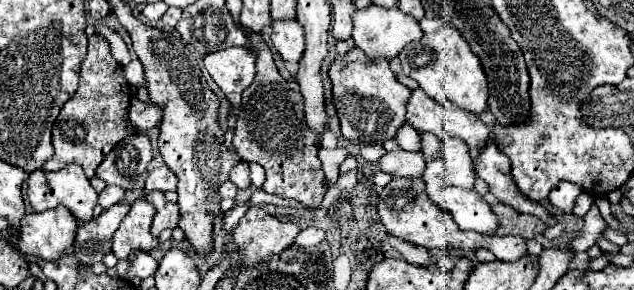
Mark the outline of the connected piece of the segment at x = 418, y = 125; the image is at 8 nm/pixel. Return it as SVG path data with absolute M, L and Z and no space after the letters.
M420 88L412 92L410 100L406 102L406 120L418 130L418 132L432 132L436 134L440 140L444 138L460 138L468 144L470 152L480 152L484 148L484 144L488 142L488 128L486 124L472 112L462 110L454 104L440 104L432 98L428 98Z

